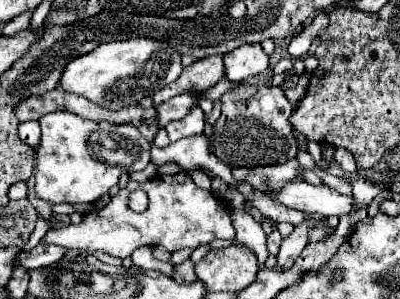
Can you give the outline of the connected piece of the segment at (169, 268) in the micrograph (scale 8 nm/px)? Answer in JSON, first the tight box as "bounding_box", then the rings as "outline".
{"bounding_box":[131,246,174,277],"outline":[[[143,246],[136,249],[131,255],[133,265],[147,269],[158,270],[169,277],[174,274],[174,266],[171,263],[163,263],[157,260],[152,254],[152,248]]]}

